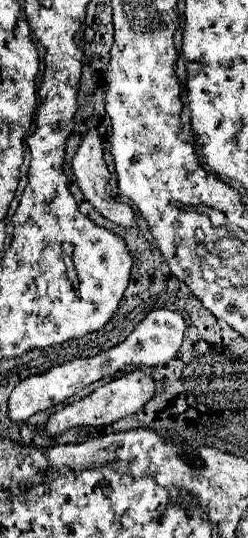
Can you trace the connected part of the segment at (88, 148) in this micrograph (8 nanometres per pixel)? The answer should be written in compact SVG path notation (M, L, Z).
M89 130L73 158L73 172L77 176L77 184L83 192L83 196L87 198L87 202L91 202L109 222L117 224L117 226L123 226L123 228L133 228L135 226L135 212L129 204L121 204L121 202L115 202L111 198L111 186L109 186L109 170L103 162L103 146L101 146L101 138L97 136L97 130Z

